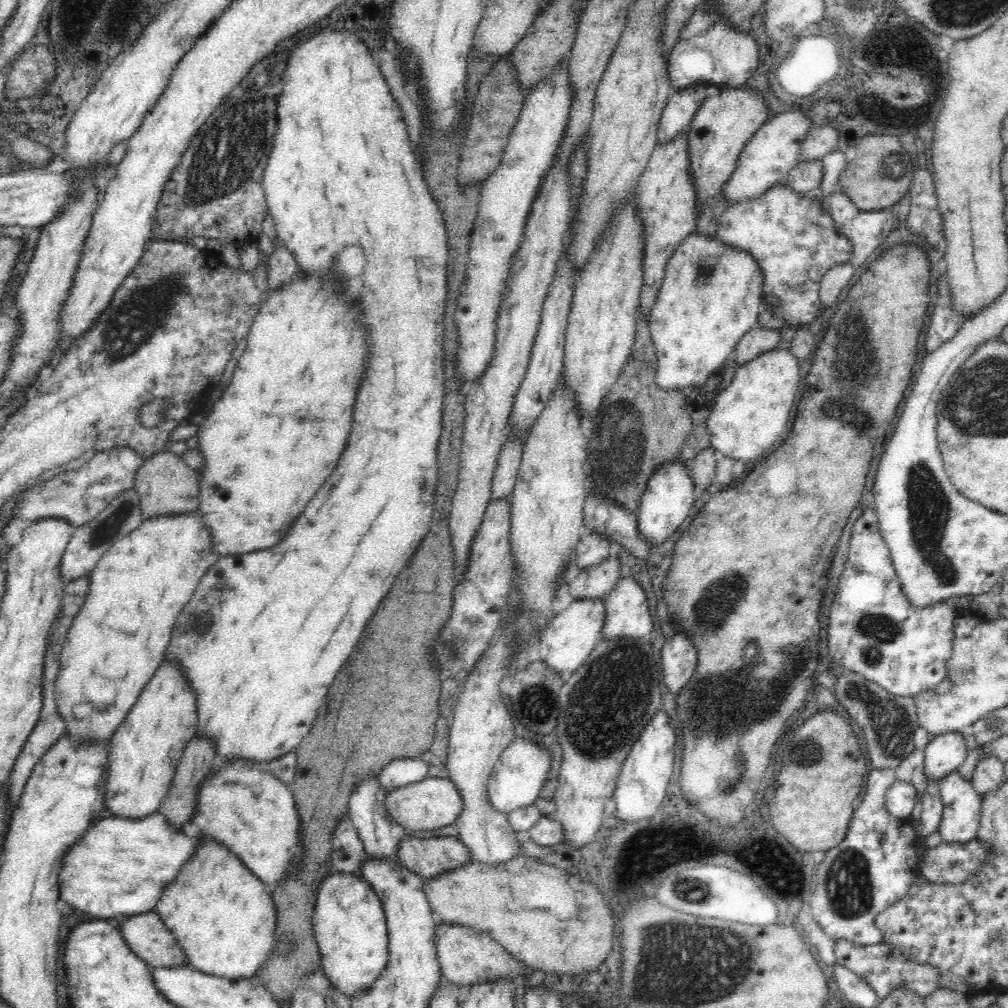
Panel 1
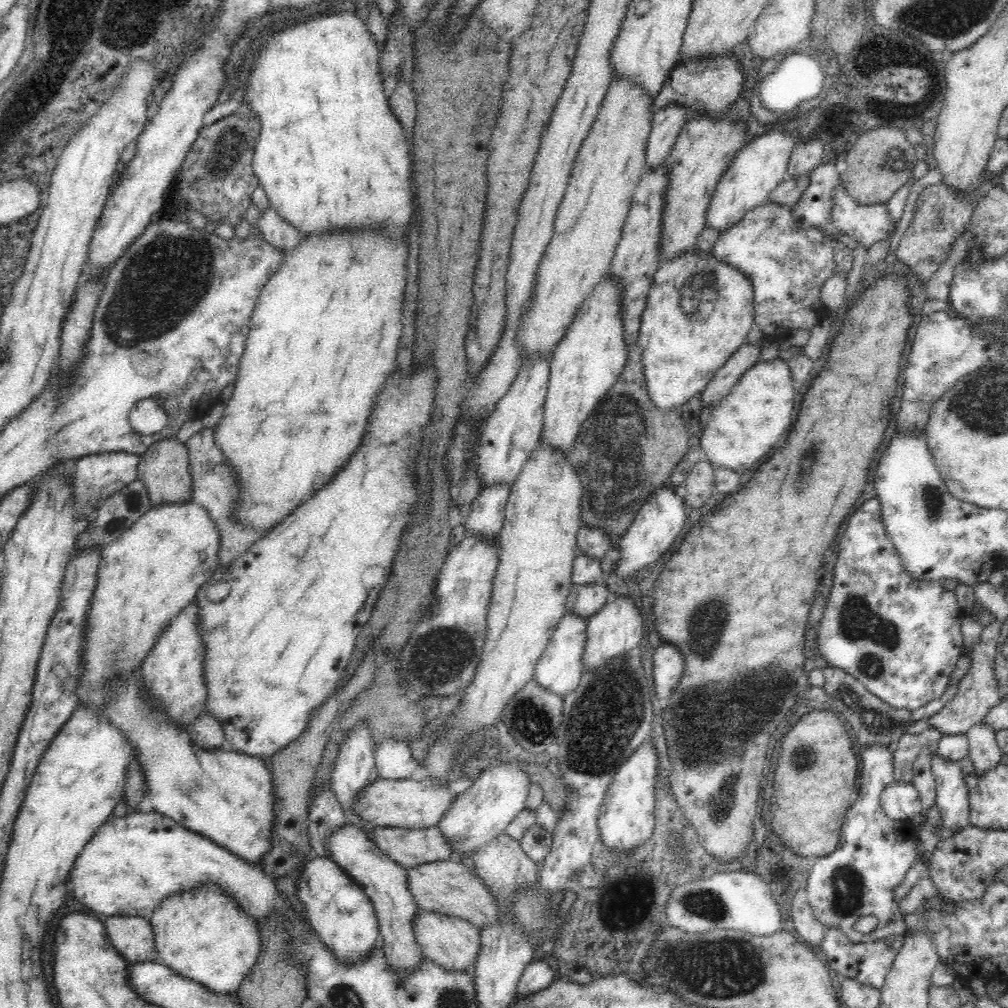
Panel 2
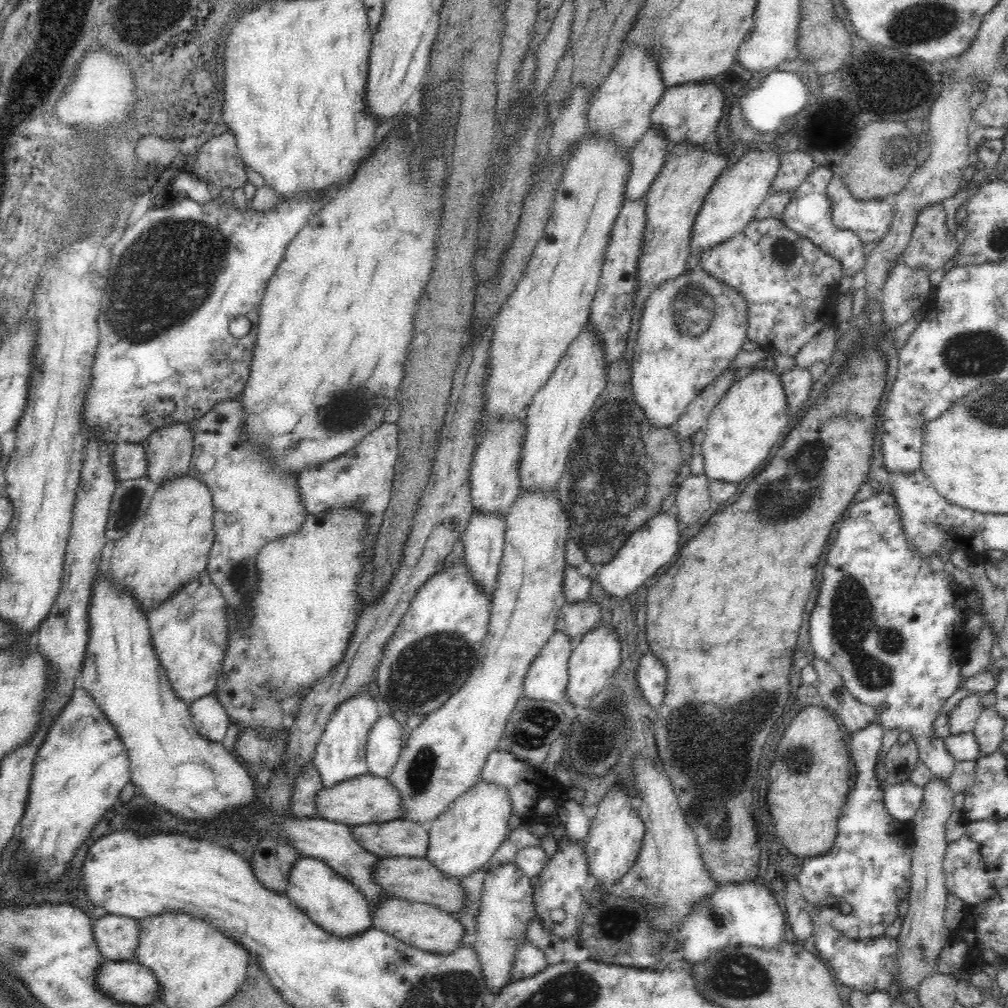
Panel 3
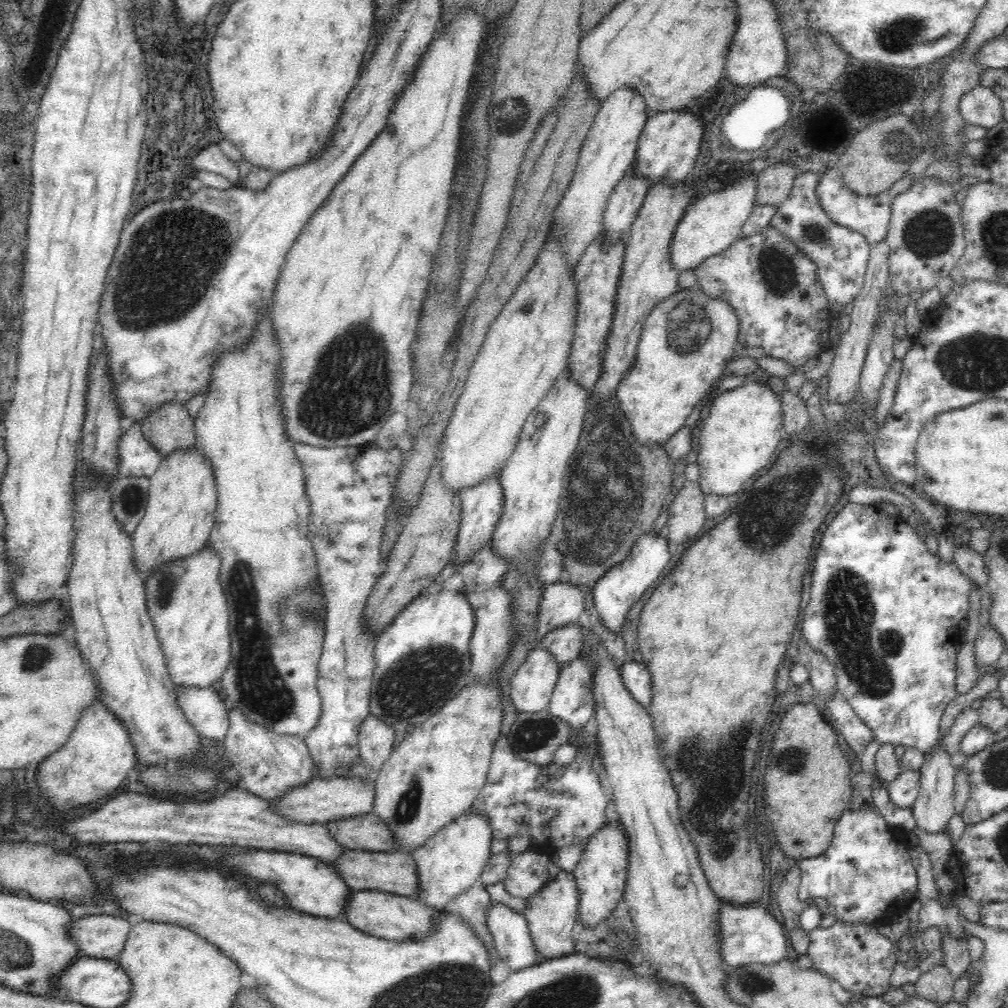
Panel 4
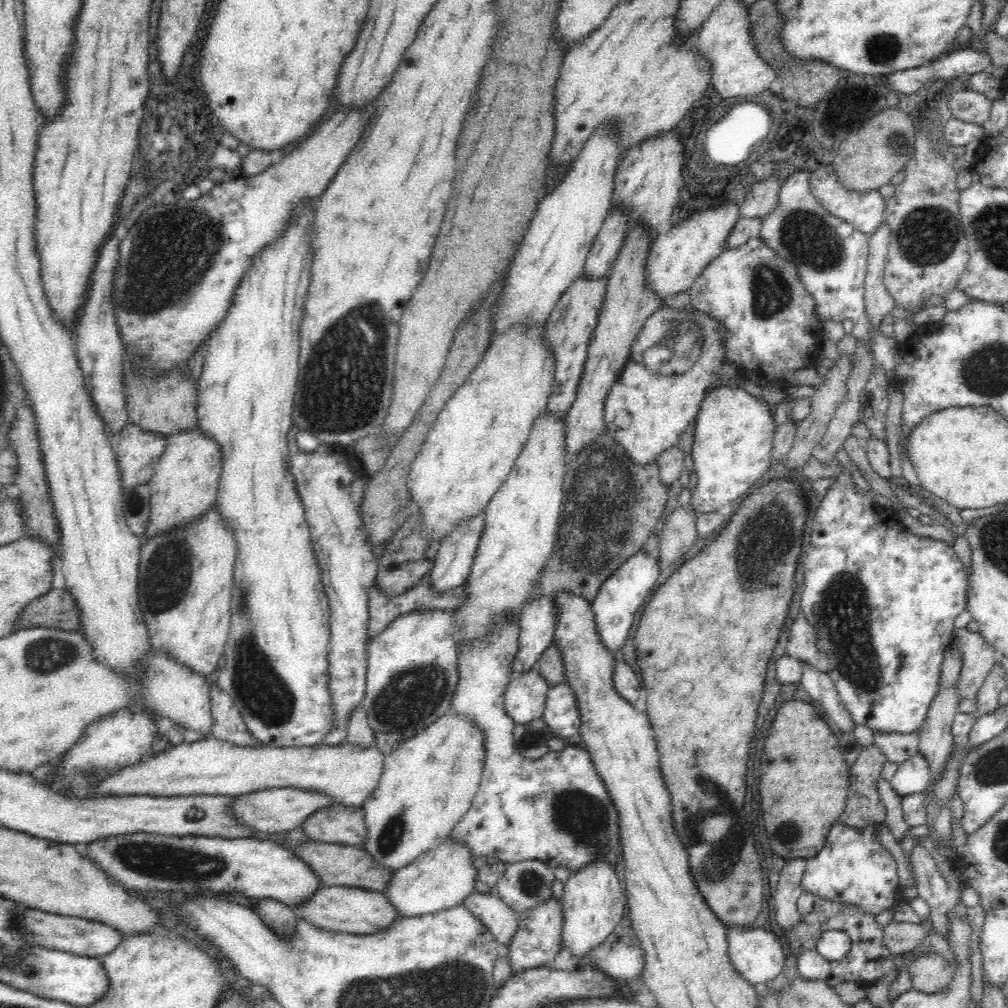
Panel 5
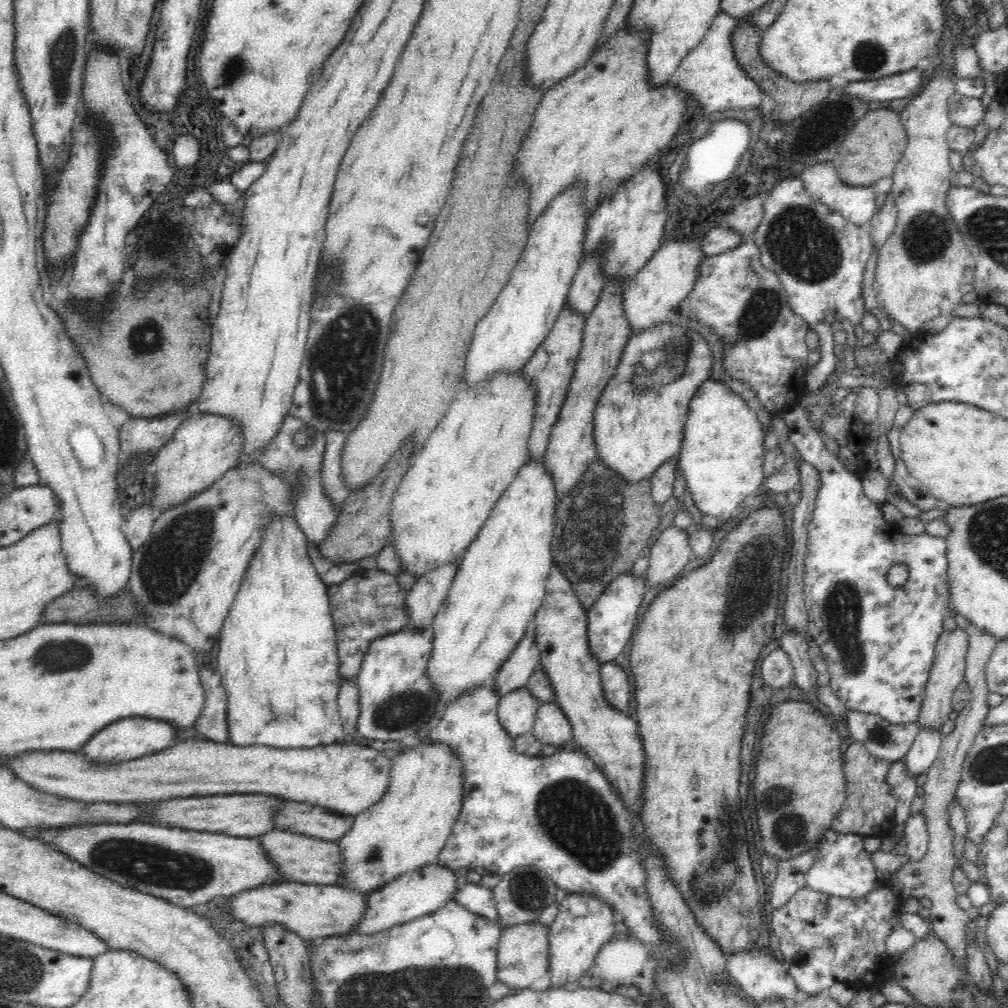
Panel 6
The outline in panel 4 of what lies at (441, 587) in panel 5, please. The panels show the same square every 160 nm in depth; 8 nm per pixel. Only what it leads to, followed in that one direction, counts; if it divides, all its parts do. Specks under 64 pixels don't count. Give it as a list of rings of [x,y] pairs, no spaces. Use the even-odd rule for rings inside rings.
[[[499,476],[484,481],[484,484],[478,484],[476,488],[464,490],[460,498],[462,508],[460,510],[460,529],[456,542],[452,546],[451,560],[449,561],[454,570],[459,572],[459,566],[463,565],[472,555],[475,555],[484,545],[488,543],[494,533],[496,526],[499,524],[504,498],[500,487]]]

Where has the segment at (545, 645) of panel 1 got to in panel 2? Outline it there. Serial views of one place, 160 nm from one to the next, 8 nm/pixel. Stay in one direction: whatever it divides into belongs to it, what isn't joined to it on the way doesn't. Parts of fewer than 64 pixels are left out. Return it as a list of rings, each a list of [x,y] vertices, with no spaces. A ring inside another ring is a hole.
[[[570,612],[564,613],[535,666],[533,679],[536,681],[536,685],[556,693],[562,700],[579,685],[583,675],[582,652],[584,652],[584,642],[586,642],[586,633],[584,633],[586,622],[587,619],[584,617]]]

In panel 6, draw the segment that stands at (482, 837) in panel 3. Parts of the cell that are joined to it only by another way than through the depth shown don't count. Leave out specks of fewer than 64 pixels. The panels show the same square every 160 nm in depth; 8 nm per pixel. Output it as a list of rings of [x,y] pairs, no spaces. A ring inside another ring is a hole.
[[[436,862],[400,875],[377,891],[371,892],[366,898],[366,908],[364,908],[362,918],[346,934],[337,936],[380,934],[393,926],[410,922],[430,912],[436,912],[440,906],[446,904],[446,900],[454,896],[456,884],[459,881],[461,881],[460,878],[454,875],[452,869],[442,867]]]

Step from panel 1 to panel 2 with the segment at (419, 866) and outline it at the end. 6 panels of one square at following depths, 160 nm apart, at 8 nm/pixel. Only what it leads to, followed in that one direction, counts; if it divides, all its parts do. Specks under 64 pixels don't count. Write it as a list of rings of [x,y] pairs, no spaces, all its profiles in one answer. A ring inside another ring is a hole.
[[[436,825],[414,830],[373,827],[367,834],[388,858],[404,868],[450,859],[450,847]]]

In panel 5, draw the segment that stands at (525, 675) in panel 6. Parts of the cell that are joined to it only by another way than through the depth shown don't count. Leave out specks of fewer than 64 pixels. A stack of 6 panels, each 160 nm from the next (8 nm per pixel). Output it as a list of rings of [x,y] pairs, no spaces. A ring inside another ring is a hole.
[[[543,596],[538,600],[528,603],[528,606],[519,614],[519,644],[514,660],[511,664],[511,670],[514,676],[532,669],[538,662],[542,653],[552,645],[552,636],[554,636],[554,624],[556,624],[557,607],[552,596]]]

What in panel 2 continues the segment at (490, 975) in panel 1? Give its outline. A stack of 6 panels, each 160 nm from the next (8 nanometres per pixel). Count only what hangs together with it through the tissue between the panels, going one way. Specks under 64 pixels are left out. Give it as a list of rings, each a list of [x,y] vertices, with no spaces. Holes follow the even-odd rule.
[[[418,908],[412,918],[412,933],[414,939],[423,956],[432,960],[434,963],[444,967],[444,969],[456,971],[472,971],[480,951],[480,933],[479,927],[474,926],[470,921],[450,916],[449,914],[440,914],[431,910],[422,910]]]

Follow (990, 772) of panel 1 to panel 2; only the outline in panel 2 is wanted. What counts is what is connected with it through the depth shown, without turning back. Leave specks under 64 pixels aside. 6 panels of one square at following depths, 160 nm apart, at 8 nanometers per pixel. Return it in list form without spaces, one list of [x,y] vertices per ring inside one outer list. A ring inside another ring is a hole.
[[[980,722],[971,726],[966,732],[965,735],[969,741],[969,757],[973,760],[973,765],[975,768],[975,775],[982,776],[986,770],[994,768],[998,762],[1000,762],[1000,756],[1003,755],[1000,751],[998,740],[996,738],[997,731],[994,730],[991,726],[988,726],[985,722]]]

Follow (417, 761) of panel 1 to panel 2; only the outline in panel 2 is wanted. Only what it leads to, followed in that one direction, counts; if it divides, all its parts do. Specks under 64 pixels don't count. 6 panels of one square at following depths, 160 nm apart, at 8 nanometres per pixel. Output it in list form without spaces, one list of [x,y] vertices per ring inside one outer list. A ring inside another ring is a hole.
[[[394,737],[374,745],[374,762],[380,778],[410,779],[418,771],[418,763],[407,742]]]

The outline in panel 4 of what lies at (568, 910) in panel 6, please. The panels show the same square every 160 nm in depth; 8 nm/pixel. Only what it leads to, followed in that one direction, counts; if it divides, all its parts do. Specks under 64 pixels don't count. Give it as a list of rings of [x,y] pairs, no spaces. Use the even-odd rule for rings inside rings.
[[[608,823],[597,830],[584,846],[580,861],[575,865],[572,875],[578,889],[578,908],[576,920],[584,928],[594,928],[602,920],[606,920],[623,900],[623,892],[628,870],[628,839],[622,823]]]

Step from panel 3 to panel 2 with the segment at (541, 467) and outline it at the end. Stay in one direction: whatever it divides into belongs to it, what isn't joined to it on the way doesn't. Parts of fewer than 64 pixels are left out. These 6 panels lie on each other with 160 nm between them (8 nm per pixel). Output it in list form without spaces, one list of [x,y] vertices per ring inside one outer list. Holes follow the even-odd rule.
[[[611,278],[600,281],[592,294],[576,311],[564,336],[549,361],[548,388],[542,412],[542,430],[538,445],[548,445],[552,451],[567,453],[578,438],[582,423],[598,407],[626,364],[627,346],[624,343],[620,292]]]

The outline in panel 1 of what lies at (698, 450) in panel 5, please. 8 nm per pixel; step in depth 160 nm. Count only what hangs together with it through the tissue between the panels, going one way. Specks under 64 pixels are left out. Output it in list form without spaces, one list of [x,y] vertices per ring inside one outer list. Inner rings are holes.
[[[778,348],[736,368],[730,384],[715,398],[716,402],[706,420],[709,446],[718,458],[732,458],[746,463],[762,456],[780,442],[780,438],[786,435],[788,418],[796,400],[799,374],[798,359],[790,351]]]

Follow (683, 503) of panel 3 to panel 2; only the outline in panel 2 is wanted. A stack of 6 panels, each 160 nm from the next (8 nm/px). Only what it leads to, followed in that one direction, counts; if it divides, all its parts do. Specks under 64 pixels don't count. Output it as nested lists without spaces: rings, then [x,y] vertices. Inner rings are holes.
[[[703,459],[696,463],[684,480],[686,487],[686,510],[698,512],[704,508],[704,504],[710,500],[715,490],[713,489],[714,469],[712,463]]]

